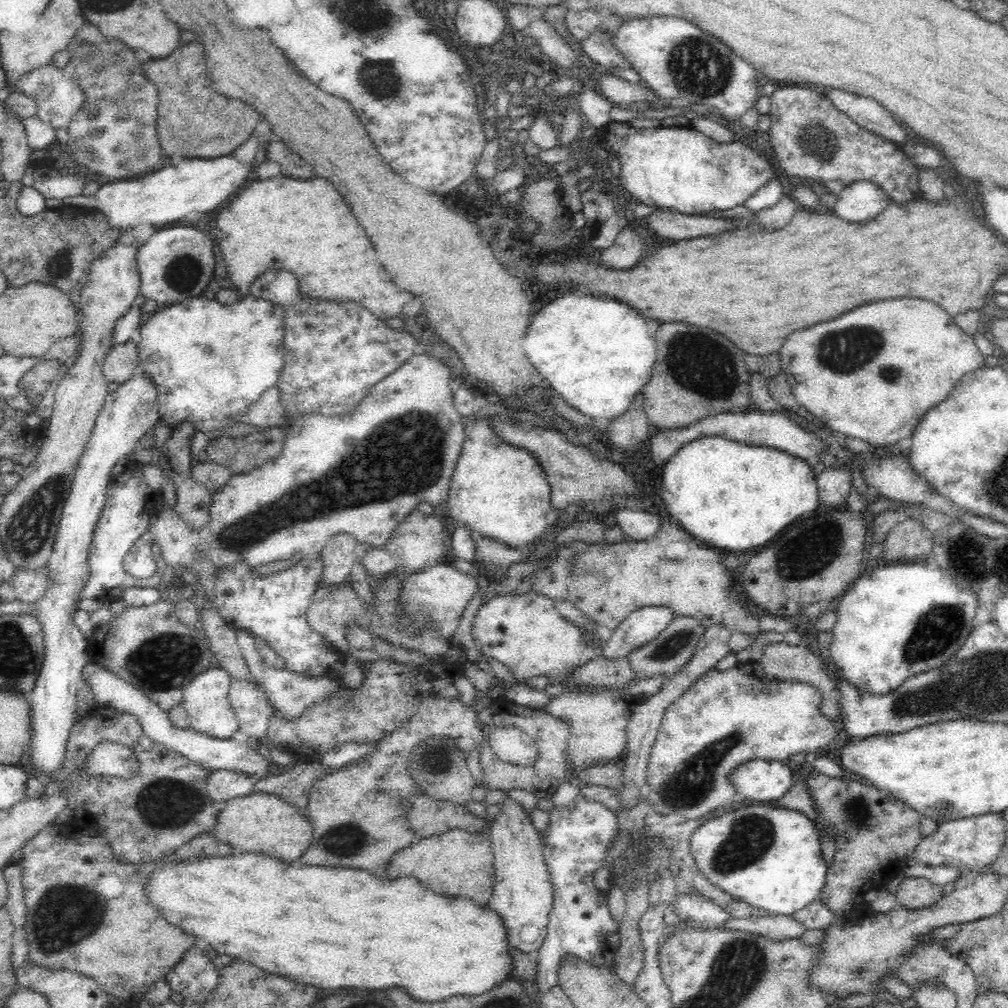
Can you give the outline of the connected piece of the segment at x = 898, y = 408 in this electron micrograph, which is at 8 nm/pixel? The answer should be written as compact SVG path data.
M894 298L894 300L880 300L880 302L864 304L864 306L856 308L856 310L852 310L852 312L846 312L846 314L838 316L838 320L822 322L822 324L816 324L816 326L812 326L808 330L794 332L784 342L779 356L780 361L782 361L782 372L787 376L787 381L792 388L797 404L807 408L814 416L819 418L823 425L827 426L836 435L865 440L871 444L872 449L879 446L893 445L898 440L902 440L902 438L910 438L914 428L916 428L916 424L928 412L928 408L932 408L934 404L945 400L946 396L949 396L957 386L956 384L958 384L962 376L985 367L985 357L977 350L970 334L964 334L954 324L954 320L940 306L936 306L934 302L930 302L930 300L912 300L912 298Z

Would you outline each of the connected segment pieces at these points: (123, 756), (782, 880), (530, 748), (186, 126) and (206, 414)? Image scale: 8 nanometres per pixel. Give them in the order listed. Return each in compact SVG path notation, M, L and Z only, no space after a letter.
M102 741L92 749L80 769L86 777L130 777L138 772L138 759L132 749L110 741Z
M744 806L696 827L689 848L704 878L734 900L742 900L750 908L754 906L756 910L764 910L760 914L793 916L794 912L819 900L826 883L829 866L822 858L819 838L815 822L797 810L774 806Z
M513 726L494 727L487 743L505 763L519 767L532 766L538 758L538 749L532 737Z
M192 42L192 44L186 44L186 46L180 46L180 48L176 48L173 50L166 58L161 59L150 59L144 57L142 72L144 77L148 79L148 81L154 83L157 86L157 97L160 102L158 102L158 138L160 138L160 147L168 156L174 156L174 154L182 154L182 156L190 156L190 158L197 159L207 159L208 157L219 157L224 155L232 154L232 150L240 144L240 142L246 142L250 135L256 130L259 122L262 121L260 118L260 114L254 110L254 108L246 108L240 100L226 100L224 96L220 96L220 94L216 94L214 90L212 90L212 86L208 86L208 78L206 78L206 66L202 66L204 64L204 52L202 52L202 44L200 42Z
M249 292L243 294L234 304L228 305L220 304L216 299L209 300L200 295L179 303L166 305L163 310L149 314L143 319L135 338L139 351L138 372L145 374L154 383L159 403L159 418L164 420L164 423L168 423L170 429L173 430L174 426L182 421L188 421L194 425L195 431L210 434L218 430L218 432L223 431L222 434L226 436L228 428L245 424L242 420L235 419L238 415L242 416L248 413L248 410L260 400L266 390L278 386L278 379L284 370L284 352L286 352L284 351L284 334L286 334L285 310L279 304L274 304L265 298L256 298Z

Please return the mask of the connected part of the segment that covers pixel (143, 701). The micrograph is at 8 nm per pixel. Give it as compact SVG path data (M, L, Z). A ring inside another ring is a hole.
M87 662L84 665L83 680L87 680L92 687L95 699L100 705L110 705L116 710L134 714L140 721L144 732L154 741L163 744L166 748L176 751L192 762L201 764L210 772L213 770L236 770L247 772L250 776L261 778L268 774L268 765L271 763L266 751L259 744L253 742L238 743L231 739L219 739L194 729L179 729L170 722L167 712L164 712L156 703L148 700L140 689L133 687L112 674L98 663Z

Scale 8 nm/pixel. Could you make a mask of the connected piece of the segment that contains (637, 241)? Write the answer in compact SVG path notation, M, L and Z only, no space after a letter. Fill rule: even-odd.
M624 227L616 237L612 246L601 249L601 261L608 268L628 270L642 258L644 240L638 233L629 227Z

